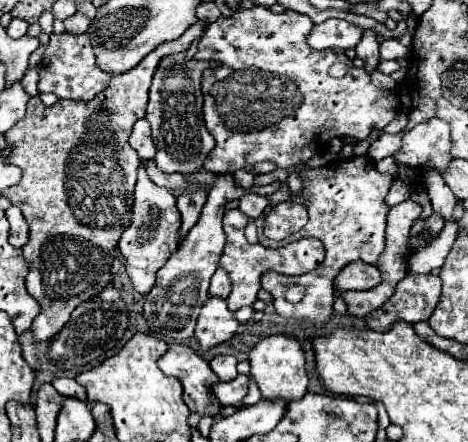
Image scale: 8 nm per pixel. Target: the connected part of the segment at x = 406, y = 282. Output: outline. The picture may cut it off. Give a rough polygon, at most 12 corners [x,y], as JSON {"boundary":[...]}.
{"boundary":[[406,275],[394,295],[366,317],[384,333],[396,321],[428,321],[440,277]]}

